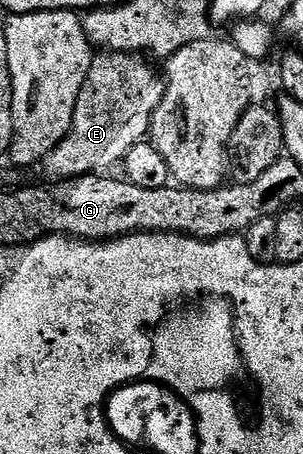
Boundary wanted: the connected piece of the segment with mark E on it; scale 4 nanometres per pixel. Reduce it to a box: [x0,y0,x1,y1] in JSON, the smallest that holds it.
[41,50,165,180]

